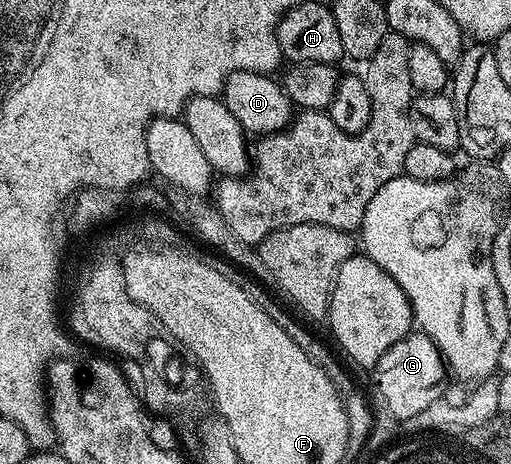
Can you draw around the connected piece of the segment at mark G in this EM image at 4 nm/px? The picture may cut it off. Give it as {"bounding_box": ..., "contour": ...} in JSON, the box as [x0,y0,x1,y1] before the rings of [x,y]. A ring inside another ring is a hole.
{"bounding_box":[372,330,448,422],"contour":[[[420,330],[411,331],[406,339],[396,342],[381,356],[372,369],[374,384],[378,387],[378,396],[382,399],[385,411],[399,422],[407,422],[420,411],[427,409],[440,396],[438,387],[442,379],[448,376],[442,352]]]}

